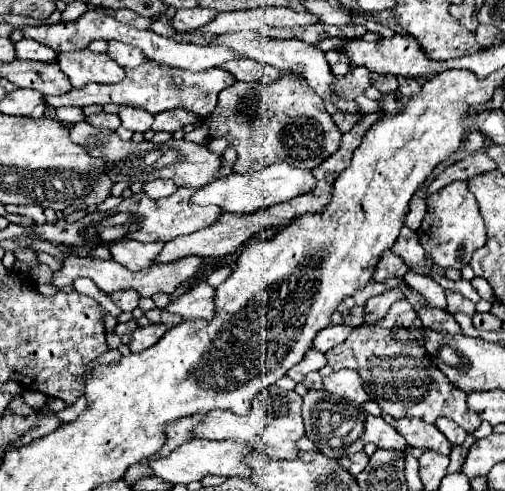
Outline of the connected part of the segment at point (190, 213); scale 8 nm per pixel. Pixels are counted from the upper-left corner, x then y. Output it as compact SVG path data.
M178 187L178 191L174 195L164 197L164 199L156 199L156 201L146 197L144 193L138 193L136 197L132 195L132 197L124 199L120 203L118 211L136 215L136 219L138 219L136 233L126 235L126 239L132 237L136 241L170 241L170 239L174 239L178 235L188 235L188 233L194 233L198 229L204 229L204 227L212 225L218 219L218 215L222 213L220 207L216 207L216 205L208 205L208 207L194 205L194 203L188 201L190 195L192 195L192 191Z

